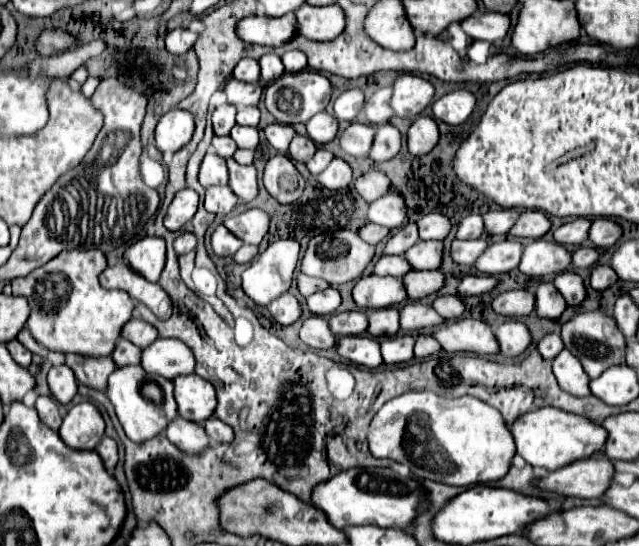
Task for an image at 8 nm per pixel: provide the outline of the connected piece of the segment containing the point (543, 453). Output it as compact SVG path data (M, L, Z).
M544 407L520 415L510 425L510 433L516 441L516 453L522 455L532 467L546 471L554 471L556 467L564 467L566 463L574 463L576 459L588 459L592 453L602 451L606 443L606 431L598 423L556 407Z

